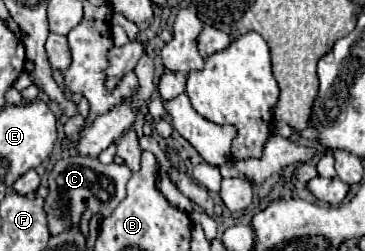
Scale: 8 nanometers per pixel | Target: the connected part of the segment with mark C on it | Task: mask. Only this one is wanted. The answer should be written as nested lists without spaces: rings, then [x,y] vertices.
[[[72,154],[68,158],[62,158],[54,164],[48,186],[50,194],[46,198],[46,214],[50,224],[50,234],[60,234],[60,230],[66,230],[72,226],[72,222],[80,224],[80,216],[84,208],[90,208],[94,214],[102,214],[104,218],[122,202],[126,194],[126,182],[130,180],[130,168],[118,166],[118,164],[100,164],[98,158],[88,158],[80,154]]]

